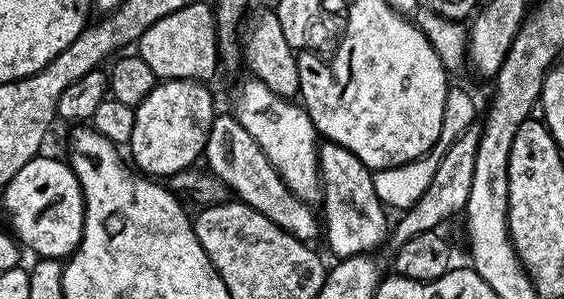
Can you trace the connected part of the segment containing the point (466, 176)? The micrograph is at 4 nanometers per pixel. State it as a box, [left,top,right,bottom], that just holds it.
[389,124,482,250]

